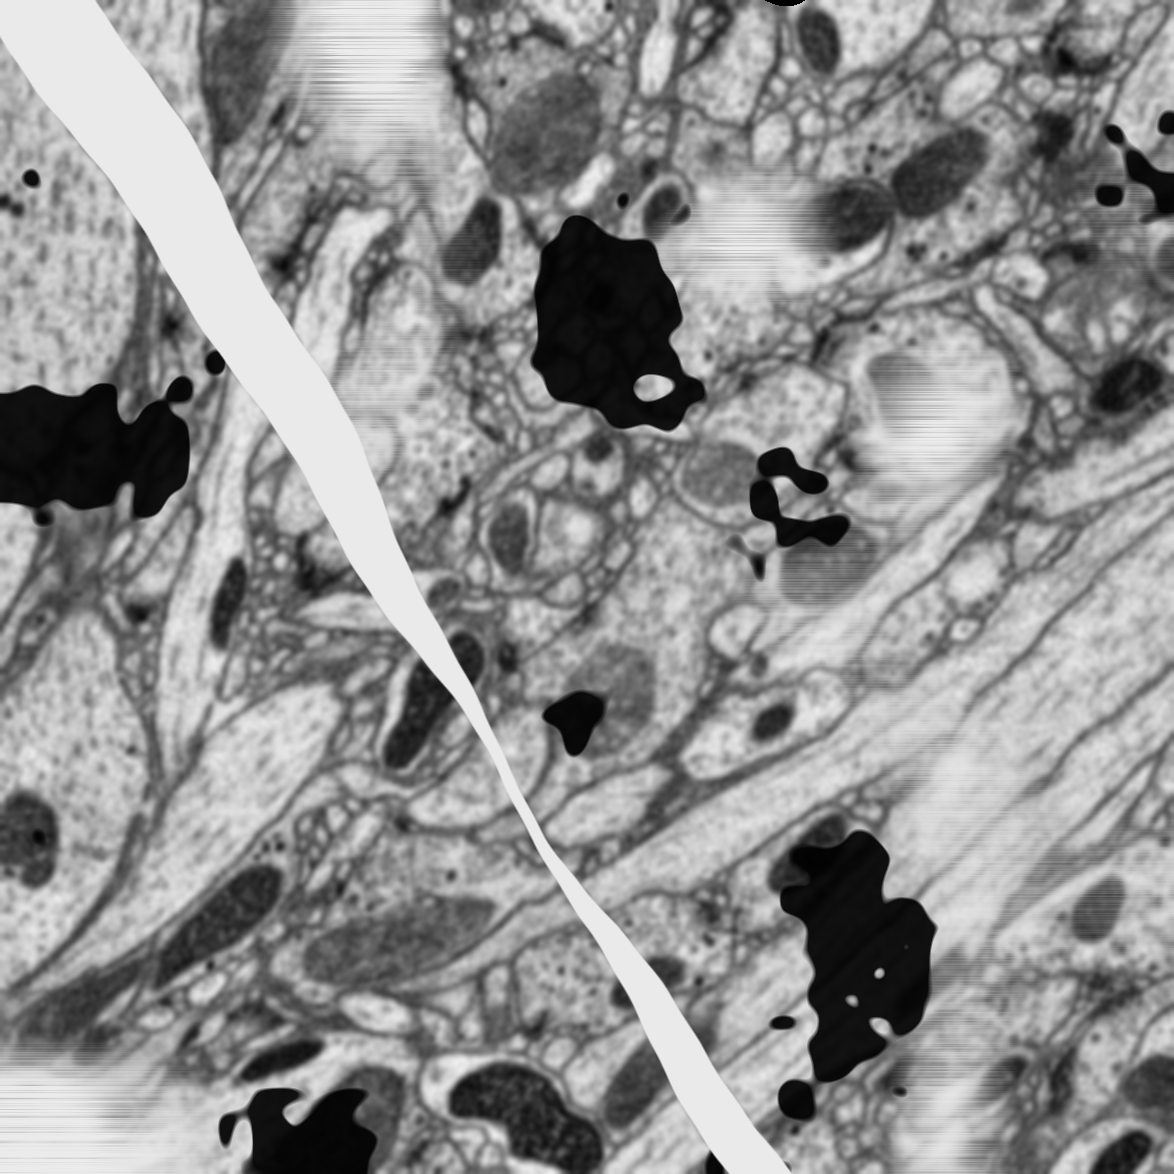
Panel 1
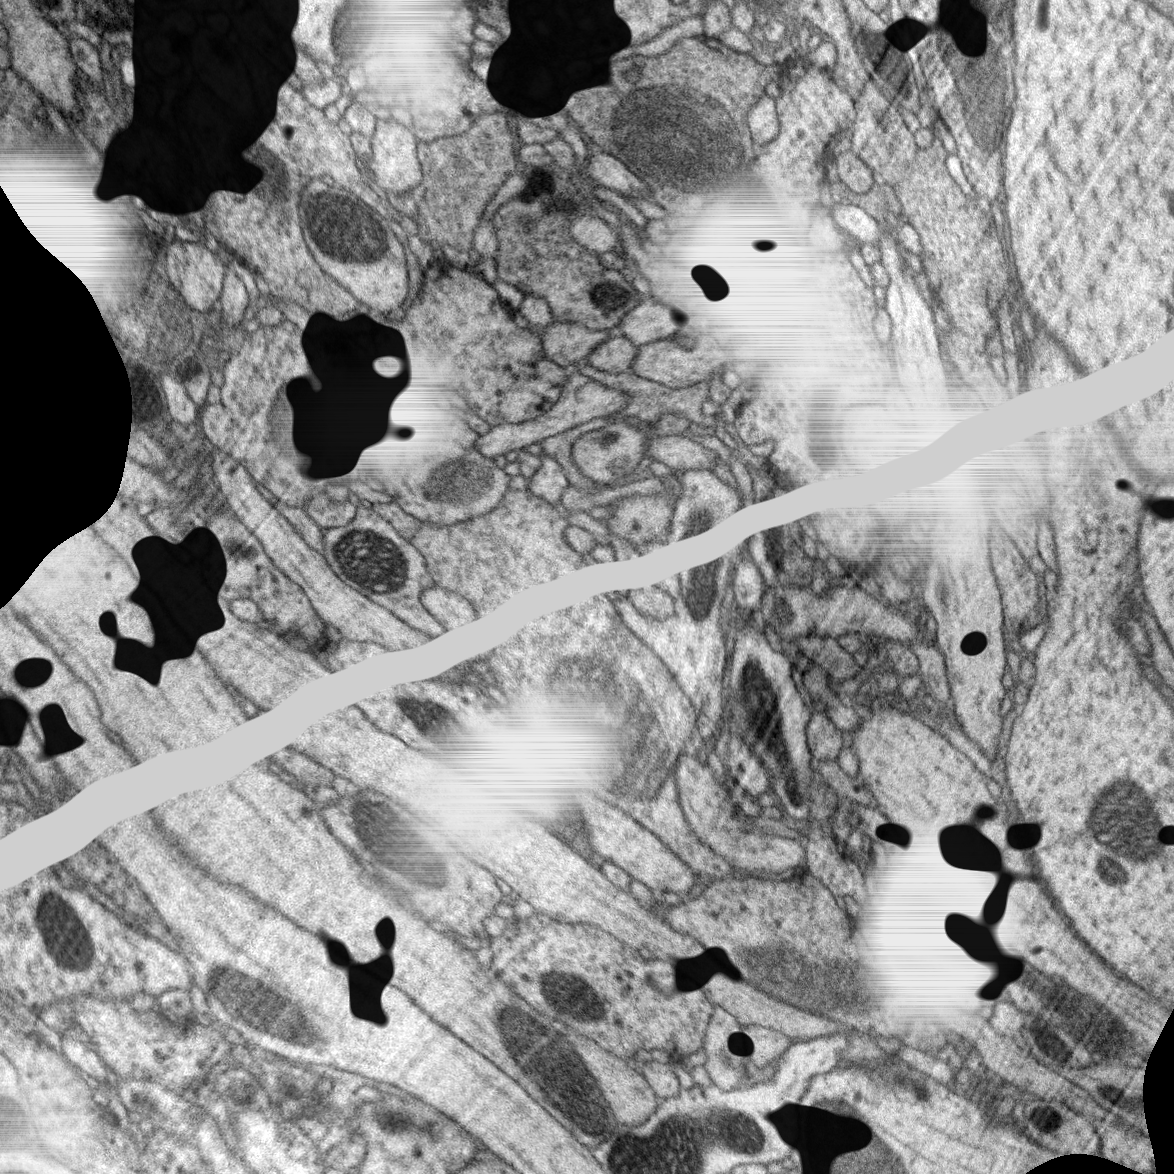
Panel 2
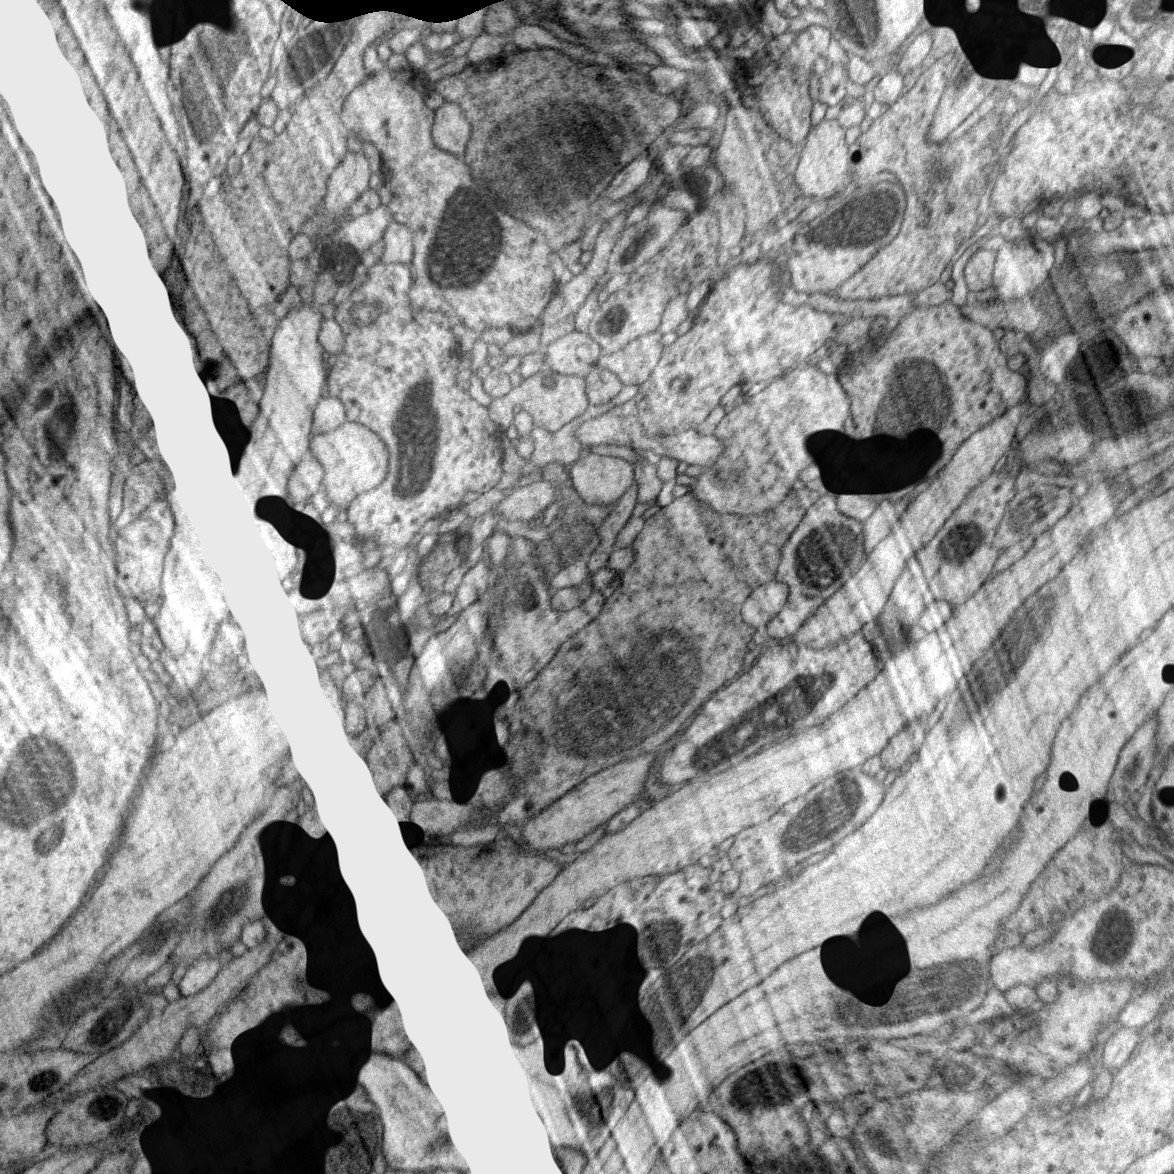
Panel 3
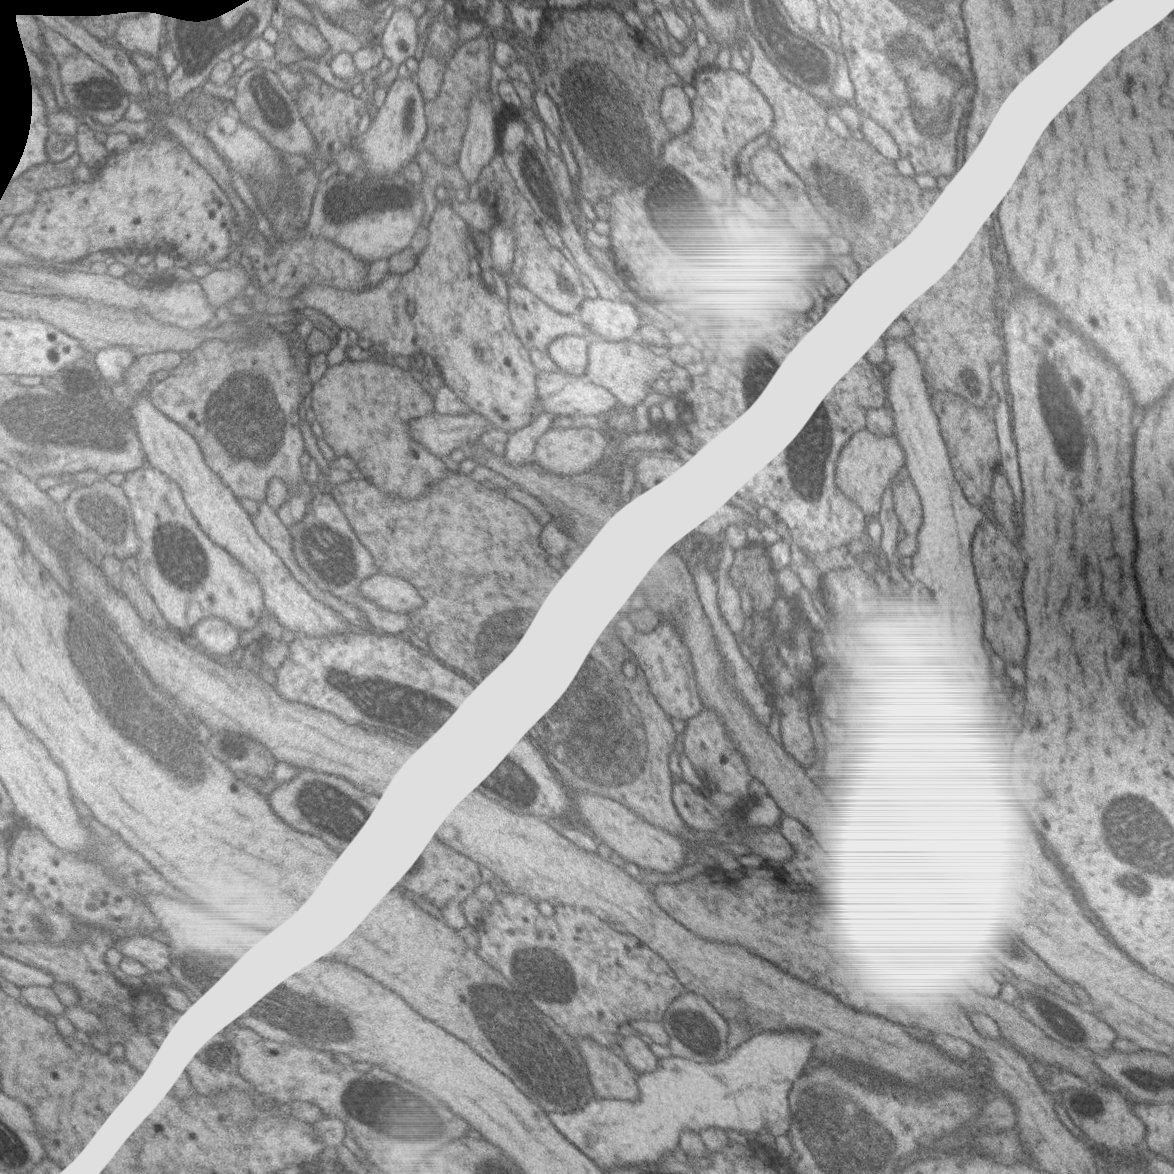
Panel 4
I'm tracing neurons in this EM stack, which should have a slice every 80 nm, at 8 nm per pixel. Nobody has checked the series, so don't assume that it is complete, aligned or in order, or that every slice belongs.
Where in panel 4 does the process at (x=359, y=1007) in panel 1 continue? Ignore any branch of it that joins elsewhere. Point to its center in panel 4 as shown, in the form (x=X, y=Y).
(x=747, y=1093)

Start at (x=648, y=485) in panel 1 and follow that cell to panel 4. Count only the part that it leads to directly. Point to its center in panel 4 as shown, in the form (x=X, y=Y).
(x=520, y=448)

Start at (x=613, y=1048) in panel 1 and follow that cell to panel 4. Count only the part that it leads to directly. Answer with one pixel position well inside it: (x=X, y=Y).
(x=611, y=1077)

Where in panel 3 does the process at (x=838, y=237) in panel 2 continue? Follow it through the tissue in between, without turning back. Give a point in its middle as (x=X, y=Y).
(x=398, y=242)

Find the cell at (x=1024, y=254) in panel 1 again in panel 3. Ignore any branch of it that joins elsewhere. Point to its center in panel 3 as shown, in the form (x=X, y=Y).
(x=1019, y=269)

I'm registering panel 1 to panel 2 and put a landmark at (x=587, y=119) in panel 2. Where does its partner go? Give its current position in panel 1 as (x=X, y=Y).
(x=618, y=109)

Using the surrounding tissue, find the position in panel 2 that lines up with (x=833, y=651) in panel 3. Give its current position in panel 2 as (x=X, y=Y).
(x=372, y=648)

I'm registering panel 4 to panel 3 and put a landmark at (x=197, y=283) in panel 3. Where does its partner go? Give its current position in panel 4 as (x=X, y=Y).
(x=988, y=306)

